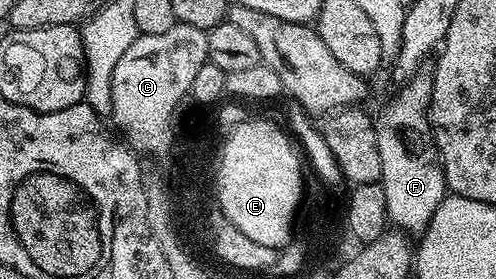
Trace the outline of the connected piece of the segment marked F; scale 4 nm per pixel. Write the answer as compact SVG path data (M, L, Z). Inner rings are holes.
M419 71L414 77L404 82L398 97L393 97L381 109L381 114L376 114L375 122L378 135L378 147L382 173L379 180L383 195L387 199L387 215L389 221L406 235L420 235L431 223L433 212L439 203L447 196L445 172L441 166L441 157L433 142L433 129L429 125L427 112L431 103L431 87L433 74L429 71Z

